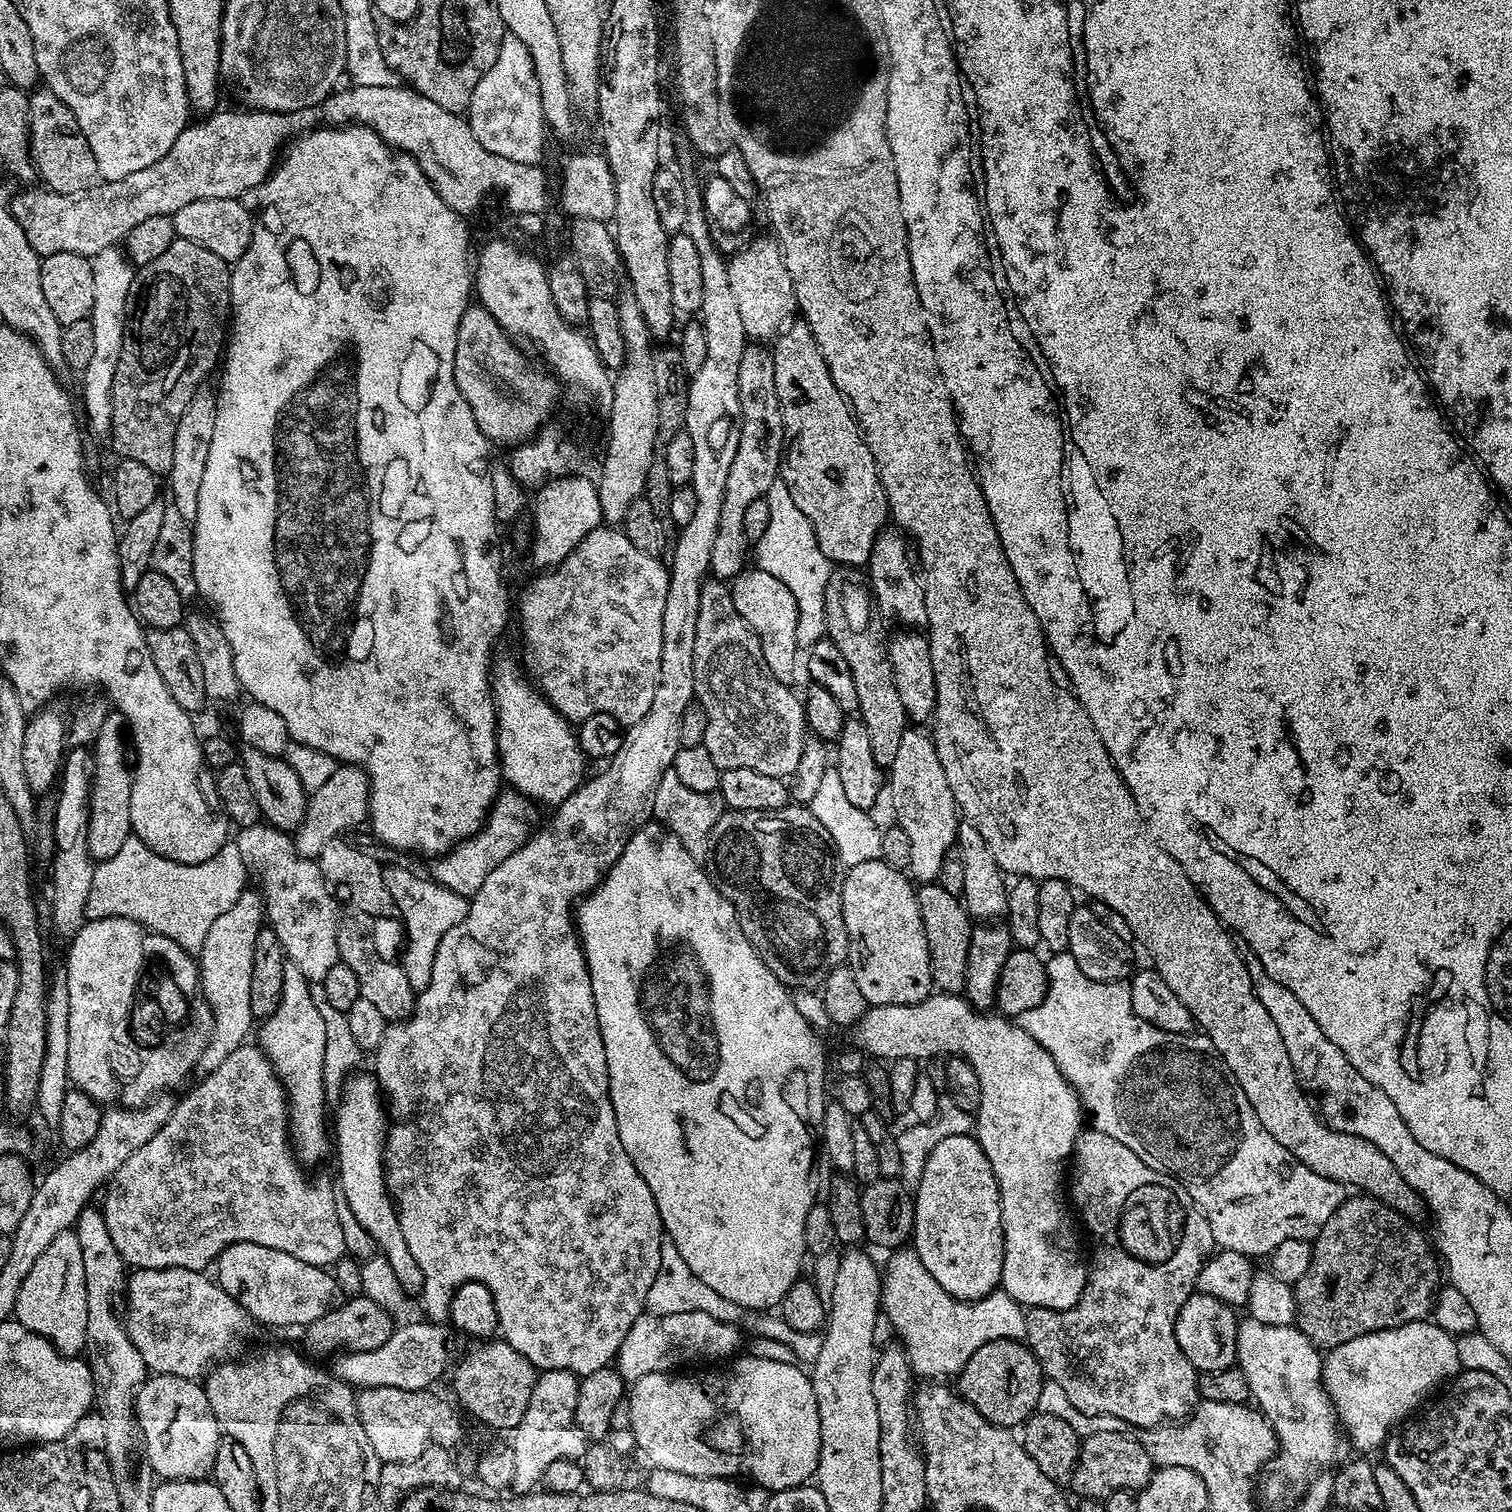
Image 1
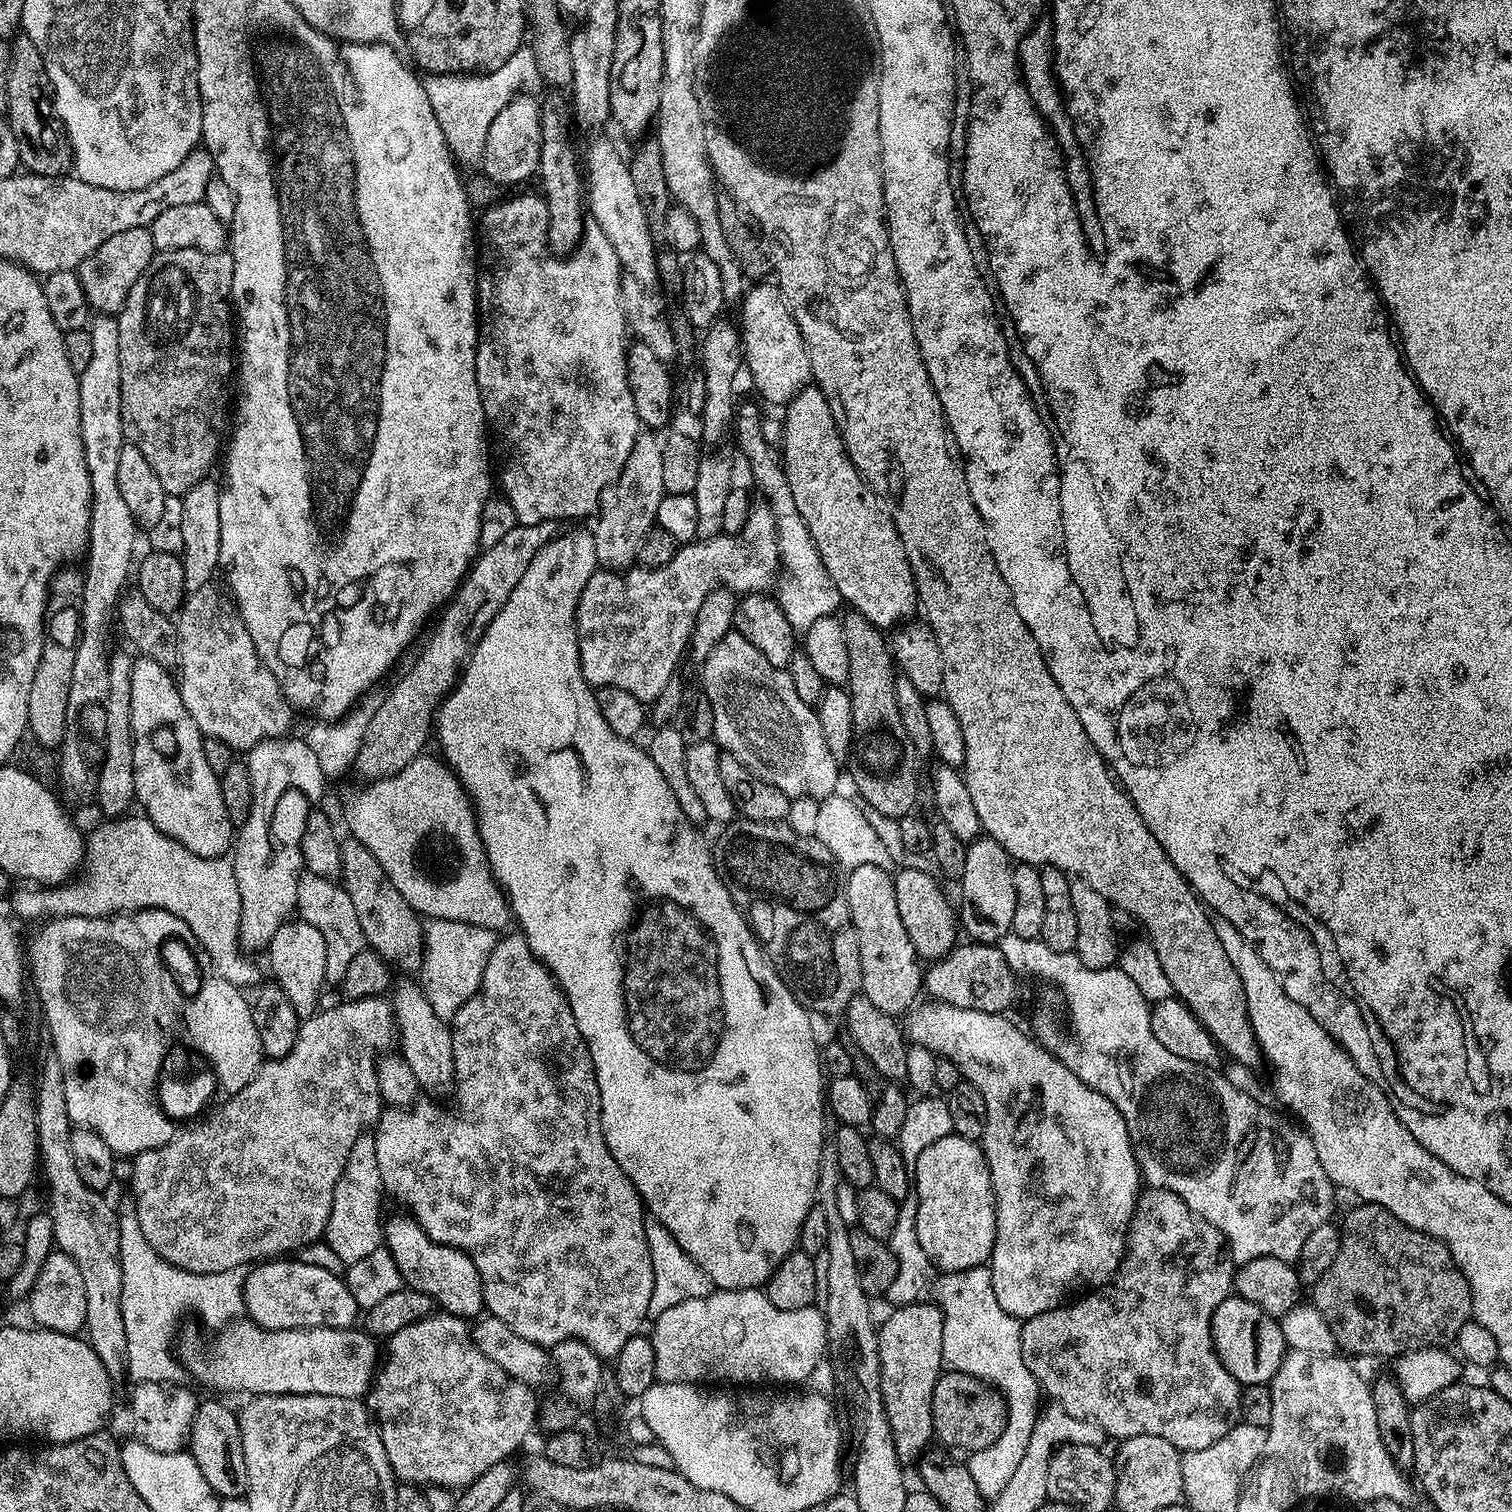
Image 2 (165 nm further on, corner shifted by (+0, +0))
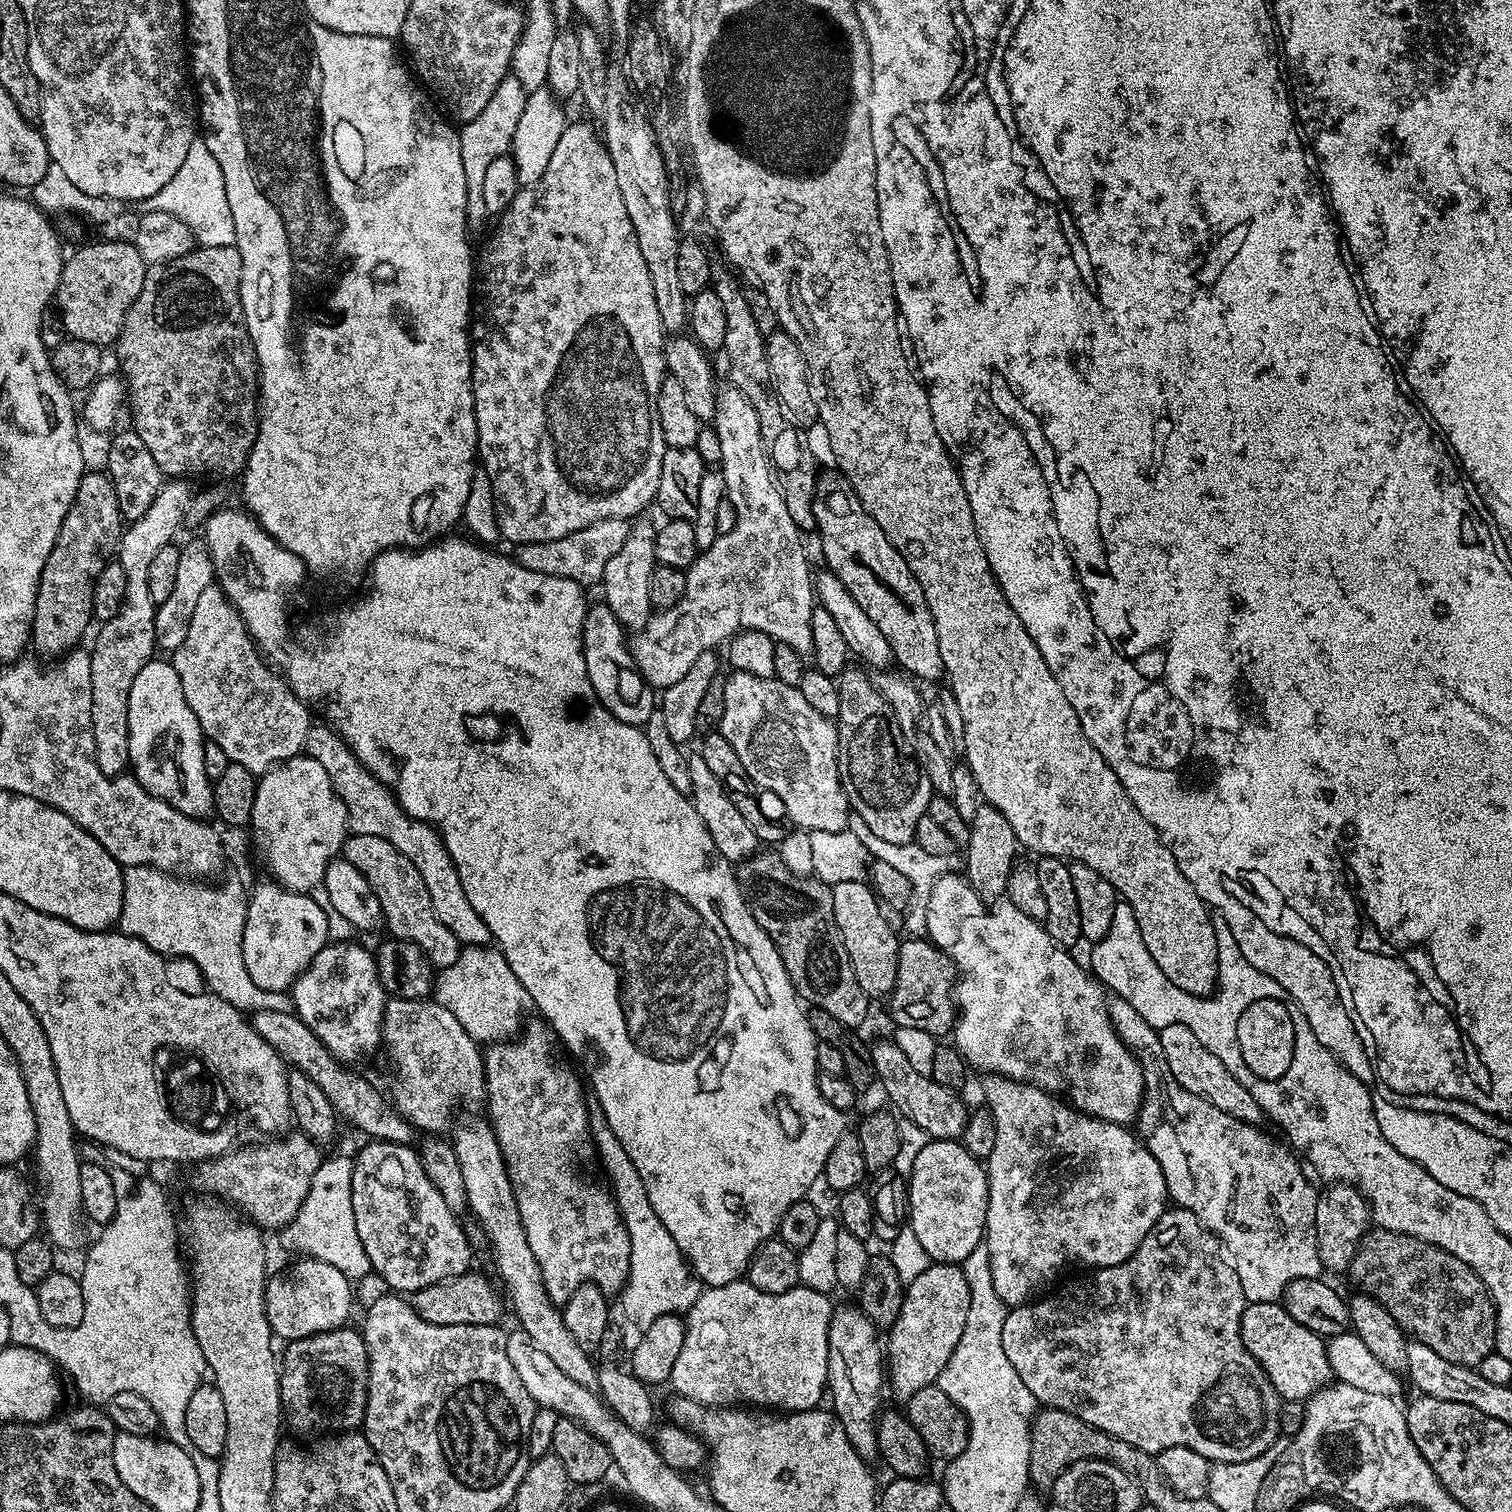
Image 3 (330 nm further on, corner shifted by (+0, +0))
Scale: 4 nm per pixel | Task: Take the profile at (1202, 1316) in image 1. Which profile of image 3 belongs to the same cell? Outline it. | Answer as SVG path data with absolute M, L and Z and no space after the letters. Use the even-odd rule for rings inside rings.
M1283 1303L1248 1304L1242 1314L1240 1329L1246 1350L1250 1350L1262 1370L1266 1370L1274 1390L1278 1390L1281 1401L1307 1401L1308 1397L1333 1383L1325 1337L1314 1334L1314 1330L1306 1330L1302 1322L1294 1322Z

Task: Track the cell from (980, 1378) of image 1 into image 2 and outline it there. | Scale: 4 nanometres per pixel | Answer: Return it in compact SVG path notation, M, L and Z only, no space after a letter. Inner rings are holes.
M949 1371L936 1380L932 1391L932 1430L945 1449L971 1454L990 1446L1002 1434L1005 1419L1006 1405L991 1384L970 1374Z

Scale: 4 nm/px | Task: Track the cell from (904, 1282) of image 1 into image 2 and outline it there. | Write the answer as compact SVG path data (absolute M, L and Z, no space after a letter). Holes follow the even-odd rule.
M988 1266L971 1268L970 1270L958 1270L957 1272L940 1272L934 1280L934 1303L944 1316L942 1326L942 1365L949 1372L961 1372L970 1374L992 1385L997 1392L1002 1394L1006 1405L1006 1419L1002 1434L990 1446L971 1453L966 1463L970 1470L970 1478L974 1478L974 1486L986 1498L995 1498L1006 1490L1006 1486L1013 1476L1014 1470L1018 1470L1018 1462L1022 1462L1022 1454L1026 1454L1026 1445L1030 1442L1030 1434L1034 1434L1034 1422L1042 1411L1042 1393L1040 1384L1026 1370L1026 1362L1022 1362L1022 1342L1020 1341L1021 1321L1015 1320L1002 1306L998 1306L998 1297L994 1295L992 1285L992 1269Z

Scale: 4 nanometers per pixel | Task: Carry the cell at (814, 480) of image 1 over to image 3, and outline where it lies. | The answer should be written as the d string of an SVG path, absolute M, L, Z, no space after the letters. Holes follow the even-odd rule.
M832 470L825 476L823 473L817 479L814 516L816 518L815 531L820 532L820 552L824 555L826 568L841 580L846 590L854 596L854 601L862 606L867 617L878 626L878 629L882 630L883 637L890 644L895 663L897 665L900 663L899 667L917 681L939 681L945 675L942 650L938 650L938 634L922 586L910 570L906 558L893 546L890 538L882 534L882 526L878 526L874 518L870 518L858 494L854 494L850 482L845 476L840 475L839 471Z

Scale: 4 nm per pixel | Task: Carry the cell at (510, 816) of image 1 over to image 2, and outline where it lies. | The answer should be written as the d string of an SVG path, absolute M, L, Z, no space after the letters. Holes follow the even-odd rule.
M428 755L416 756L392 776L381 776L379 780L365 783L365 788L358 789L349 798L344 808L344 820L352 831L349 832L351 839L362 842L362 846L366 846L366 850L378 858L378 866L382 866L386 878L390 878L394 890L406 898L417 914L434 920L466 922L470 926L500 930L510 920L510 909L488 865L476 825L472 797L451 768L435 755Z

